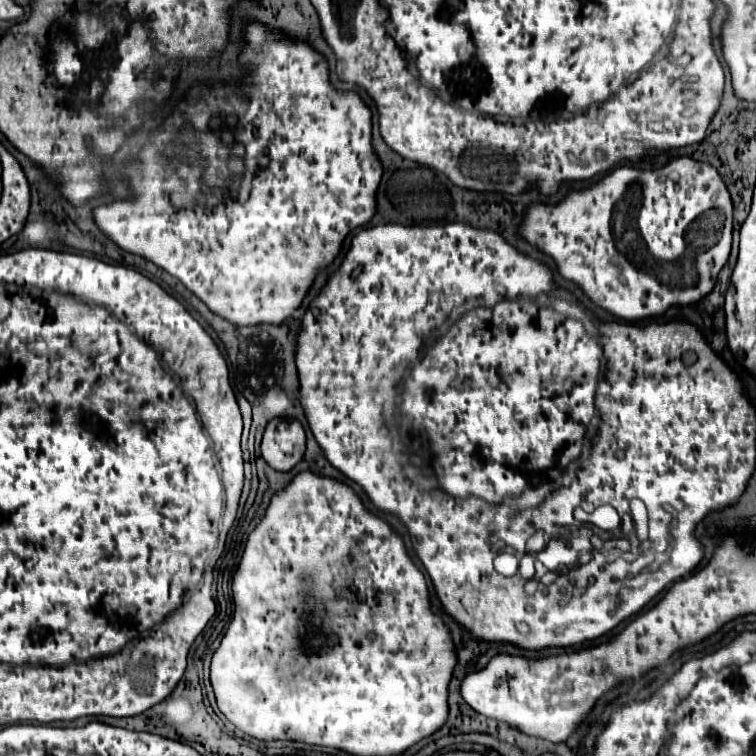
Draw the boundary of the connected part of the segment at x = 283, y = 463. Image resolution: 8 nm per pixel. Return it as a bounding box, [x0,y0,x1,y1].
[261,418,305,470]

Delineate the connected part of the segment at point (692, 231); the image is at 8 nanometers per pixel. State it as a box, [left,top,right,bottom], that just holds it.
[517,156,733,322]

